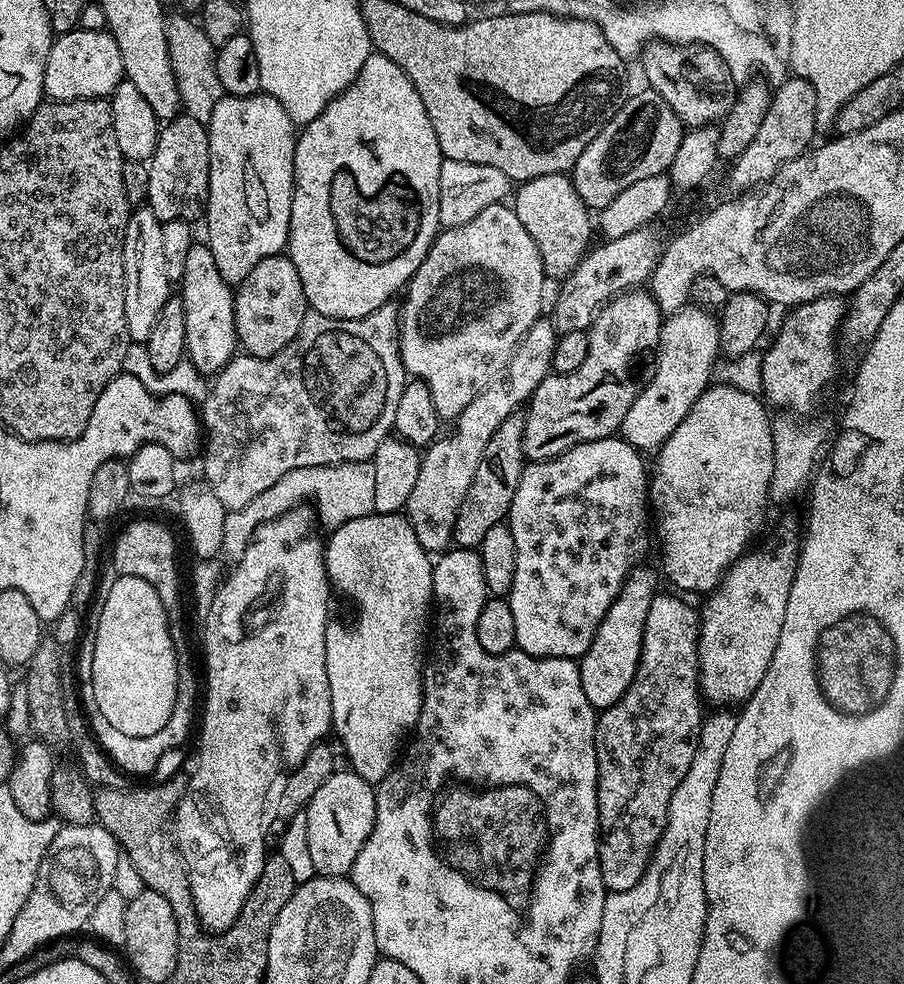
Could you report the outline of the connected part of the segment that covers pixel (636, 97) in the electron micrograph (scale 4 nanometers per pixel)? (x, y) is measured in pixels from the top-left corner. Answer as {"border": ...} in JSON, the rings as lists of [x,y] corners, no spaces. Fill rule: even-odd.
{"border":[[[651,90],[636,92],[625,99],[614,118],[606,122],[606,126],[582,150],[578,162],[573,166],[570,179],[574,190],[582,198],[589,210],[605,208],[626,186],[638,182],[641,178],[650,178],[659,172],[667,173],[674,162],[674,154],[678,154],[678,146],[685,134],[685,126],[670,110],[670,102],[662,98],[662,94]]]}

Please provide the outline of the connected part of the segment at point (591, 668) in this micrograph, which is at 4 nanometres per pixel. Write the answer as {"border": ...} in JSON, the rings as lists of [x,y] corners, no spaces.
{"border":[[[637,566],[633,568],[632,573],[625,580],[618,598],[610,606],[610,610],[606,610],[606,618],[602,618],[602,622],[594,634],[594,642],[590,642],[590,650],[586,650],[586,654],[579,657],[578,660],[582,690],[585,692],[588,701],[590,701],[590,706],[594,706],[598,710],[614,706],[614,702],[618,702],[618,698],[622,698],[622,694],[626,694],[630,682],[634,682],[634,674],[638,670],[638,662],[644,645],[642,634],[646,630],[646,613],[650,611],[650,602],[654,602],[654,598],[658,595],[658,588],[656,588],[657,569],[655,572],[652,568],[644,567]]]}

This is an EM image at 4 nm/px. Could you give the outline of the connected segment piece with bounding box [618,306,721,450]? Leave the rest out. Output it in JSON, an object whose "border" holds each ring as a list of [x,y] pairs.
{"border":[[[685,306],[671,313],[660,325],[660,347],[656,350],[654,367],[644,389],[634,398],[634,406],[626,410],[619,435],[641,450],[659,449],[713,383],[712,367],[720,355],[720,325],[709,309]]]}

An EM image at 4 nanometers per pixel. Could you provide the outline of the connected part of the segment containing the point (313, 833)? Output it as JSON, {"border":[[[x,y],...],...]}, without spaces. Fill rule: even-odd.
{"border":[[[351,770],[333,772],[309,798],[302,813],[310,845],[310,858],[317,876],[344,878],[358,858],[358,850],[370,838],[376,817],[376,790],[366,778]]]}

